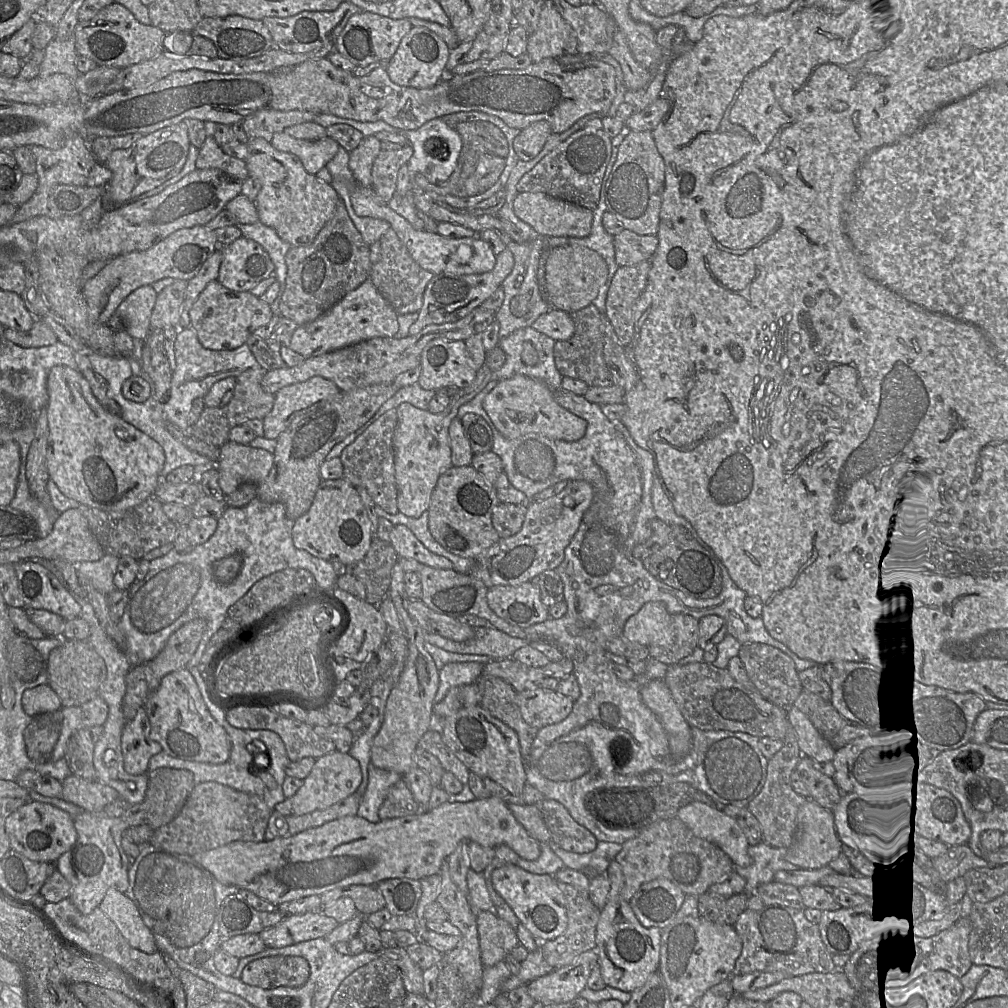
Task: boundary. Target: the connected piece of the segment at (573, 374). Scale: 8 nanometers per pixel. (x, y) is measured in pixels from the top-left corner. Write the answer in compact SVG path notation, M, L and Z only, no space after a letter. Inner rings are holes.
M589 305L571 313L575 325L574 335L565 341L556 341L553 354L557 370L563 377L578 379L588 387L608 387L614 385L612 376L603 358L602 315L594 305Z

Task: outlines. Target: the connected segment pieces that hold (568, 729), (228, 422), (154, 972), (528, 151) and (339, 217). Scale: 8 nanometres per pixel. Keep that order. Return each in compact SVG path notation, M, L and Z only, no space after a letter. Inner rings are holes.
M491 380L471 401L462 405L456 415L461 419L464 415L472 413L484 419L493 434L492 451L497 454L503 466L510 484L532 499L534 495L544 489L560 482L571 480L584 480L589 482L594 490L593 502L583 515L580 526L564 551L564 559L555 569L564 585L564 600L567 604L567 612L558 619L548 618L544 622L523 628L527 636L535 641L542 639L556 645L565 658L573 662L573 674L575 675L581 695L574 702L574 707L569 716L563 721L548 725L538 730L532 743L530 755L526 759L527 784L540 791L544 799L556 800L561 803L573 817L583 826L585 813L589 811L585 807L586 796L594 790L604 786L641 786L641 779L654 770L643 774L622 775L615 773L609 757L615 766L626 764L626 756L629 757L628 745L649 744L653 756L666 757L670 755L668 736L656 715L643 703L640 696L639 677L632 681L618 680L614 674L605 645L609 639L622 635L626 621L636 614L644 604L659 601L665 604L669 614L686 614L697 620L707 615L722 617L727 624L727 634L744 644L764 643L778 648L792 658L797 672L815 666L812 659L801 658L791 651L786 645L771 637L766 630L761 617L749 616L744 608L746 593L741 590L731 579L728 571L724 569L722 561L716 562L722 573L722 590L715 598L696 599L671 587L652 576L644 567L642 561L633 556L633 548L647 541L651 534L651 522L656 518L652 504L651 491L654 481L654 459L650 452L640 448L630 436L626 427L620 421L609 421L602 413L598 404L589 403L584 396L557 390L553 391L554 400L563 408L587 422L585 435L575 442L554 440L536 433L529 433L516 439L507 439L494 426L491 419L483 409L483 400L496 387L499 381ZM603 585L612 585L614 592L599 595L596 588ZM634 586L635 592L624 596L622 589Z
M250 368L236 378L234 394L231 400L223 407L205 407L198 421L191 427L191 434L209 444L220 448L227 443L232 428L242 425L247 420L261 419L272 410L275 394L267 393L261 386L263 376L267 371L263 368Z
M66 898L56 903L46 902L44 907L40 907L40 909L66 938L75 941L89 951L101 954L122 965L139 979L150 981L156 986L171 992L175 989L175 978L164 962L162 952L157 950L152 954L147 954L133 948L99 907L95 908L90 914L83 915L76 909L70 898Z
M537 121L522 129L513 142L513 149L519 160L529 161L535 158L551 133L552 129L547 121Z
M341 199L337 203L333 217L320 230L314 241L306 246L290 247L285 260L287 275L279 306L280 316L294 321L298 326L311 323L332 308L347 293L368 279L372 268L370 245L364 241L361 233L355 227Z

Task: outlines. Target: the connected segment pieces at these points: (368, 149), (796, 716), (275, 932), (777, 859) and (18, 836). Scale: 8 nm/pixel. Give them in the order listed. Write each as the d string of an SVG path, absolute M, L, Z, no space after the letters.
M368 136L350 152L349 169L359 185L372 187L372 167L380 151L381 141L376 136Z
M794 705L787 710L787 715L802 754L813 760L832 762L835 749L815 728L810 719Z
M321 909L300 915L289 914L280 923L263 930L258 935L267 948L282 948L309 940L326 938L338 925L335 919L323 914Z
M763 841L748 847L751 864L744 868L735 867L735 870L746 880L743 892L747 896L756 893L760 885L773 881L777 871L797 868L785 860L786 851L786 848L775 848Z
M35 800L26 801L5 820L10 848L35 862L55 863L77 840L73 818L60 808Z

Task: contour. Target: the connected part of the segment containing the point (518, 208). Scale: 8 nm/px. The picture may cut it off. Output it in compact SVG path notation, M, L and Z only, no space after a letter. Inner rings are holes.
M541 192L518 193L514 199L513 209L519 219L530 225L543 237L584 238L589 236L592 229L592 210Z

